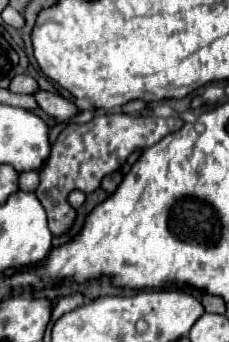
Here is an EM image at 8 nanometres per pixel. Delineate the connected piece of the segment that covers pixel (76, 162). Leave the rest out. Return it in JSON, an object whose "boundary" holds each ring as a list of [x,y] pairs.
{"boundary":[[[124,113],[96,115],[90,123],[68,125],[60,135],[60,145],[52,145],[50,159],[40,171],[40,185],[36,197],[48,213],[48,225],[54,235],[62,235],[76,219],[76,211],[68,205],[70,191],[94,191],[100,187],[104,175],[118,171],[128,155],[136,149],[146,149],[158,143],[168,133],[178,131],[182,125],[180,117],[132,117]]]}

